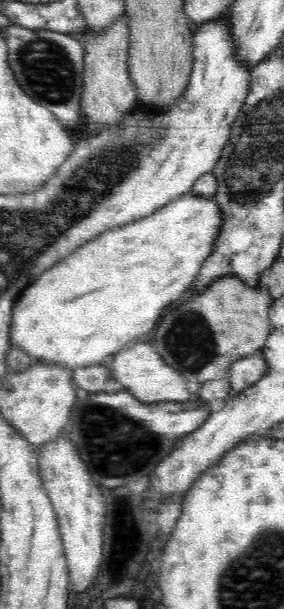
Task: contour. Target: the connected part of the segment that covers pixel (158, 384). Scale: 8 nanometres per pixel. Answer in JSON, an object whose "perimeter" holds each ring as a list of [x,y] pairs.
{"perimeter":[[[135,344],[125,347],[111,362],[113,380],[128,390],[139,402],[155,404],[155,402],[189,402],[191,394],[187,389],[187,380],[176,370],[165,364],[151,344]]]}

